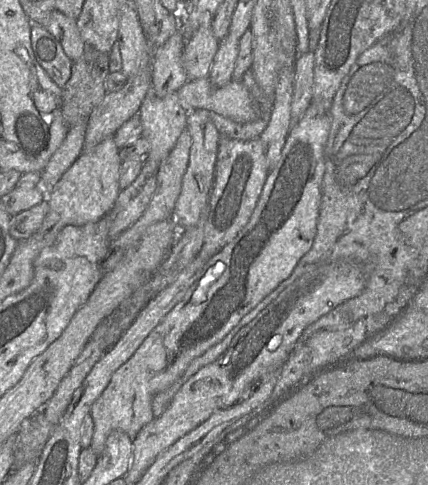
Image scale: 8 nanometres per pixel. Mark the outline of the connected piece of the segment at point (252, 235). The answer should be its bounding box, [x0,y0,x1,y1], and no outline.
[90,103,330,456]

